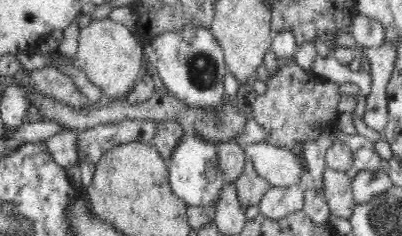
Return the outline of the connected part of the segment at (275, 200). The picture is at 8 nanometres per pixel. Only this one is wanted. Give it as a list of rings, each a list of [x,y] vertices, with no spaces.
[[[298,185],[287,189],[271,188],[259,203],[260,213],[269,218],[283,218],[296,210],[303,210],[304,191]]]

